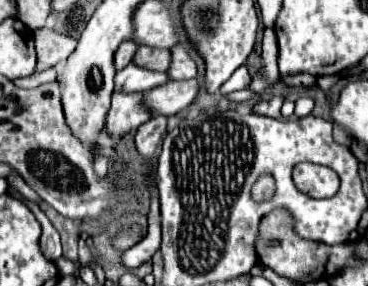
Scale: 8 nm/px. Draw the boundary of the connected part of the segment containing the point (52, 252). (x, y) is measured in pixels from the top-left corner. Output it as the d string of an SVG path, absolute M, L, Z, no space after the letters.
M25 201L29 205L29 209L35 213L37 221L41 223L41 239L39 239L39 245L41 245L41 251L43 255L49 259L49 261L55 261L61 257L61 241L59 241L59 233L55 231L55 227L51 225L51 221L47 219L47 215L37 207L37 203L33 201Z

